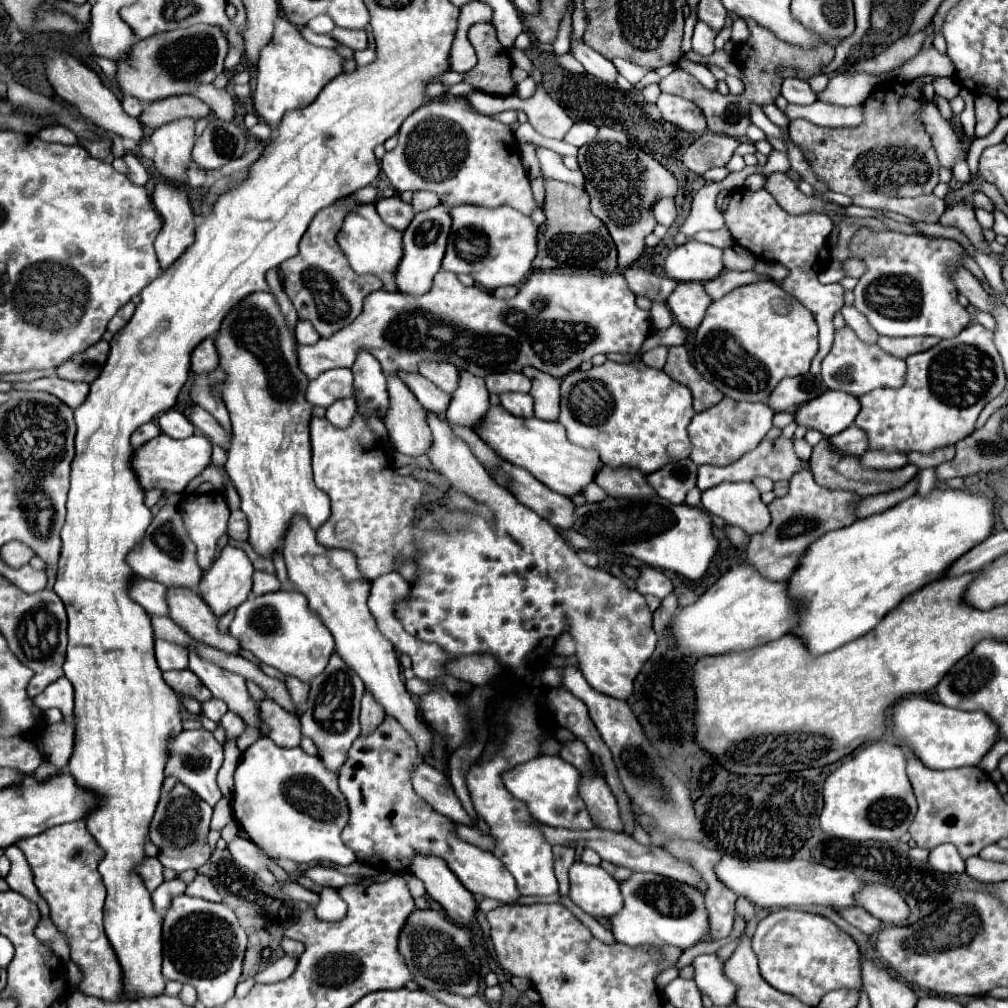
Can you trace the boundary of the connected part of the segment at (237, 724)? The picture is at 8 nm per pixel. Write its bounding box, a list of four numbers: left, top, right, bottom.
[220,716,244,740]

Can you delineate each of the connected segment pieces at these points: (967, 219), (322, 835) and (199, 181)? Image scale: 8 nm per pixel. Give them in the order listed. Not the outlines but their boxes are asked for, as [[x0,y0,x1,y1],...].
[[940,202,992,254],[234,738,356,866],[186,166,206,186]]

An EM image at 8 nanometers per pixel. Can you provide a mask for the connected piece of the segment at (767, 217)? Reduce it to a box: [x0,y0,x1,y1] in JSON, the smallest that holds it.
[723,187,844,376]

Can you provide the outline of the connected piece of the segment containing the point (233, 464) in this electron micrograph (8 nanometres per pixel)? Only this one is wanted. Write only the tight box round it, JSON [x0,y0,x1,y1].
[216,294,330,558]

